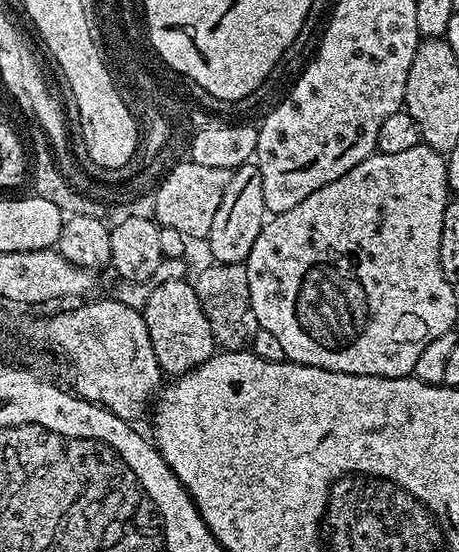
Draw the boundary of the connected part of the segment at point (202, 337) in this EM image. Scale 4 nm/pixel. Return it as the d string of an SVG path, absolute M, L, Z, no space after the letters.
M167 277L157 282L141 304L141 312L149 327L149 339L153 339L153 351L159 360L160 370L167 372L168 369L171 375L178 374L182 365L198 363L211 351L213 338L209 319L205 319L205 311L201 311L195 286L190 280Z

